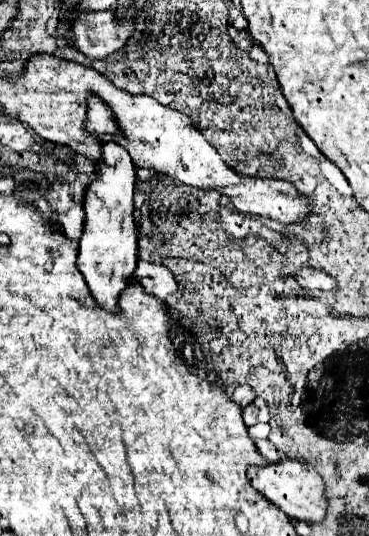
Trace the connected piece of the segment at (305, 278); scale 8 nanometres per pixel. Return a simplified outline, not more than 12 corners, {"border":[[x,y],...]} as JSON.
{"border":[[304,267],[294,279],[304,289],[332,291],[336,281],[322,269]]}

